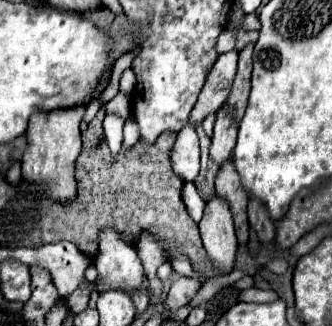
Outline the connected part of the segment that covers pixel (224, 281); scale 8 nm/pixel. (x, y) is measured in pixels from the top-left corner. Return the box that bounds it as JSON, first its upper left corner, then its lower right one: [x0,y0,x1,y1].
[190,269,248,306]

